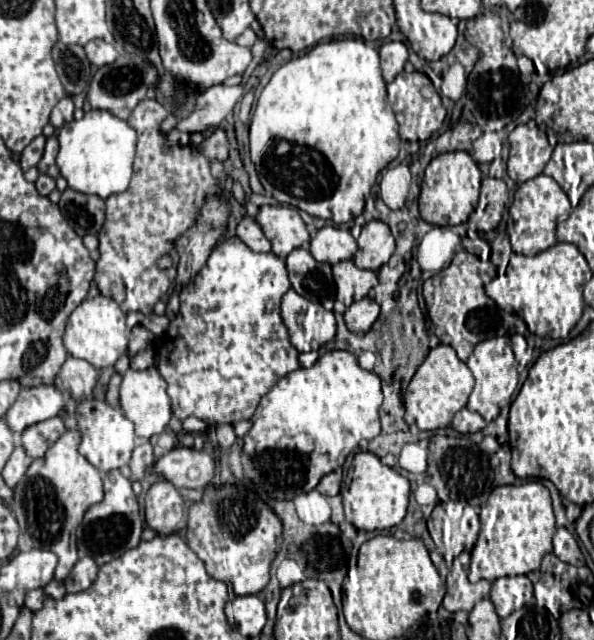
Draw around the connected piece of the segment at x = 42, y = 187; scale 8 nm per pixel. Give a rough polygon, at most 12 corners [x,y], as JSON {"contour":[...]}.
{"contour":[[40,175],[36,191],[40,195],[50,195],[56,189],[54,179]]}

